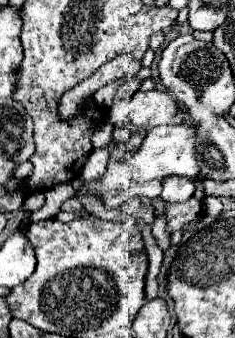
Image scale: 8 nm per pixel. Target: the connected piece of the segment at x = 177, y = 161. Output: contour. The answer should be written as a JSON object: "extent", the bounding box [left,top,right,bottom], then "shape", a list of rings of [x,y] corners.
{"extent":[82,122,198,198],"shape":[[[190,122],[186,124],[170,124],[170,126],[156,126],[152,130],[148,130],[140,150],[126,162],[108,162],[108,170],[106,174],[96,180],[96,182],[88,182],[82,192],[92,192],[100,198],[114,196],[116,190],[120,190],[124,184],[128,182],[150,182],[156,178],[166,178],[170,174],[178,174],[178,176],[196,176],[198,174],[198,162],[196,162],[196,154],[194,154],[194,144],[196,144],[196,126]]]}

